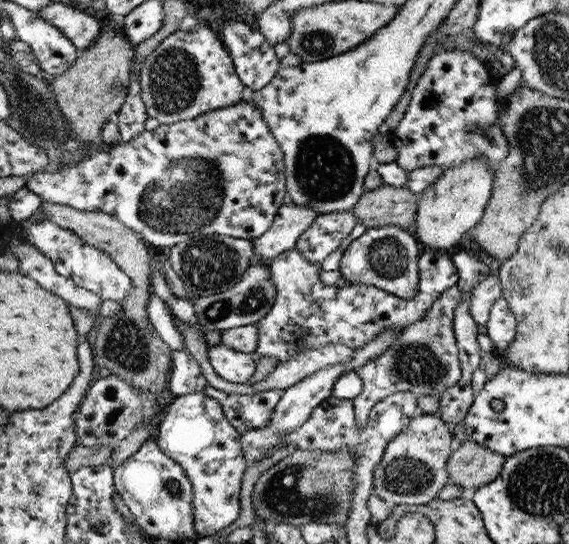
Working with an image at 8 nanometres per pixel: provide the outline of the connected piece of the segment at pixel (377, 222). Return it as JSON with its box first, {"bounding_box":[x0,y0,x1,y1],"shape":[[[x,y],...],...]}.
{"bounding_box":[351,185,418,230],"shape":[[[384,185],[367,192],[364,191],[351,211],[357,217],[357,223],[367,228],[398,226],[403,230],[408,230],[415,223],[418,198],[417,194],[406,187],[396,188]]]}

